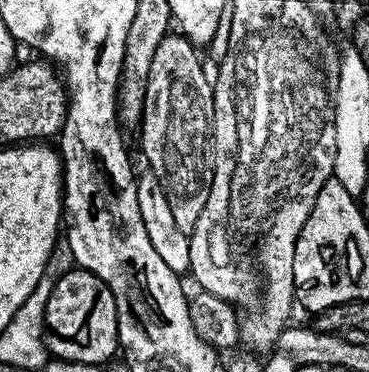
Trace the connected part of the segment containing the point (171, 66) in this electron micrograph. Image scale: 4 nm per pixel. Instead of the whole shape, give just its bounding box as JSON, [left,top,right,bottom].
[142,35,214,234]

